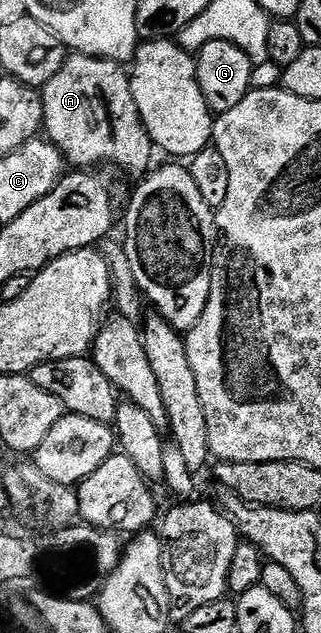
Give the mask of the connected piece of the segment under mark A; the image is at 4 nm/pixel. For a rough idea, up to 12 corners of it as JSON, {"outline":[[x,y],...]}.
{"outline":[[72,54],[42,130],[72,168],[143,177],[153,144],[131,76]]}

